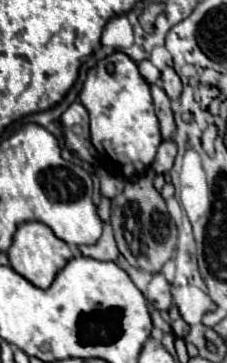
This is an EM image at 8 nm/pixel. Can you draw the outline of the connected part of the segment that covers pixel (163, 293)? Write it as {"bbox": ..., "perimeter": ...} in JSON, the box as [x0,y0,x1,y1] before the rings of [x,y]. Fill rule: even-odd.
{"bbox":[146,274,170,312],"perimeter":[[[154,274],[152,282],[148,284],[146,300],[160,312],[166,312],[170,308],[170,284],[162,274]]]}

